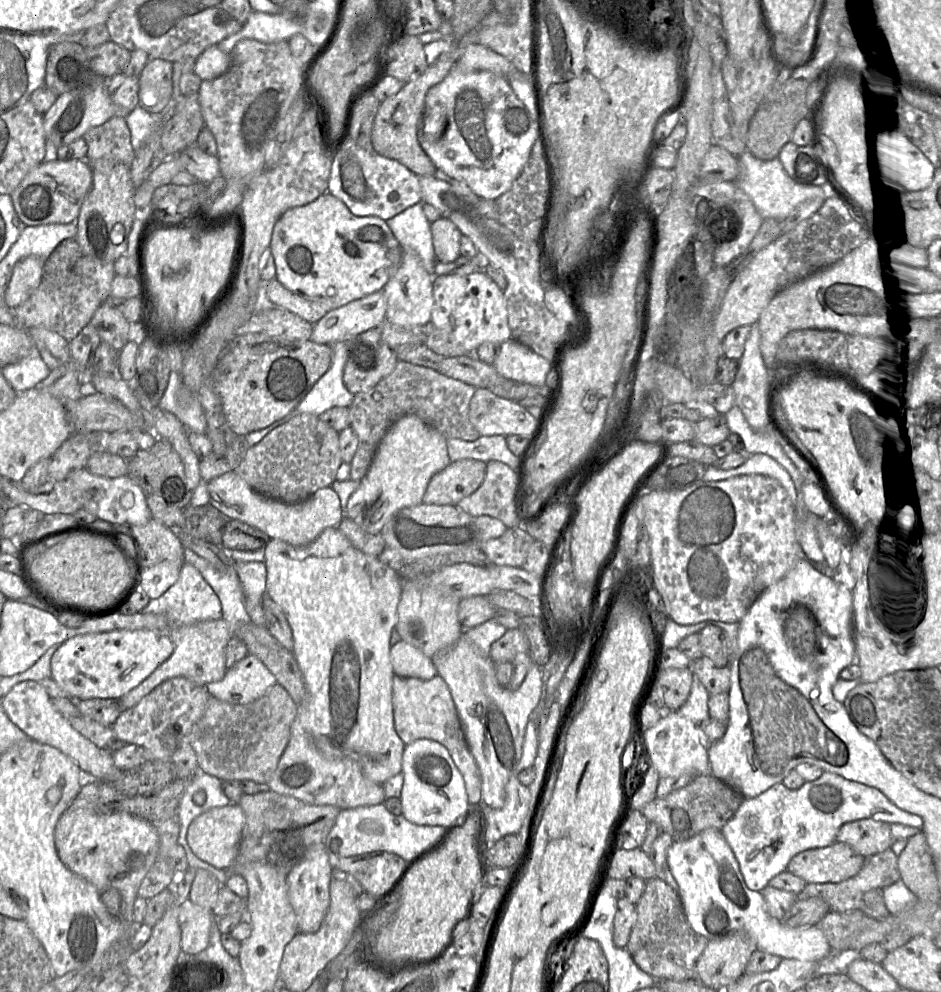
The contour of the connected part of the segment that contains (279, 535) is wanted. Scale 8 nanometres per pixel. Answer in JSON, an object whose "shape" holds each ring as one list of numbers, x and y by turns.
{"shape":[[229,471,209,481,207,490,209,504,228,519,247,523,271,539,279,539,292,546,310,544,325,529,338,527,344,518,339,496,331,486,317,490,304,501,286,504,257,493,235,471]]}

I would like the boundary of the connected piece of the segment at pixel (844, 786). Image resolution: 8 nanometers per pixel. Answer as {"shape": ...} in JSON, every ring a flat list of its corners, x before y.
{"shape":[[823,772,817,780,805,782,795,790,780,782,757,797,744,798,721,832,738,861,747,887,761,892,772,878,787,870,793,856,832,845,841,826,861,819,902,824,920,831,923,827,919,816,898,808,876,788]]}

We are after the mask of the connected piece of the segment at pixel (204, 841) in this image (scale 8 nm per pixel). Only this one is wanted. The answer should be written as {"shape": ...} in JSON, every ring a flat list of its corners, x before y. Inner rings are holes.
{"shape":[[237,803,211,808,192,821,187,833,188,844,202,861,218,869,228,870,237,856,244,825,245,814]]}

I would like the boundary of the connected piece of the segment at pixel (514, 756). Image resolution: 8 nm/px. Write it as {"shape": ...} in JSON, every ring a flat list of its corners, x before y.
{"shape":[[462,635,455,645,439,650,432,656,432,661,449,687,454,701,466,743,473,755,481,776,481,802,494,809,502,808,506,799,505,786,512,776,522,756,526,727,531,713,538,705,542,693,542,668,533,664,517,690,502,687,496,678,496,664,489,655,482,655,478,649]]}

